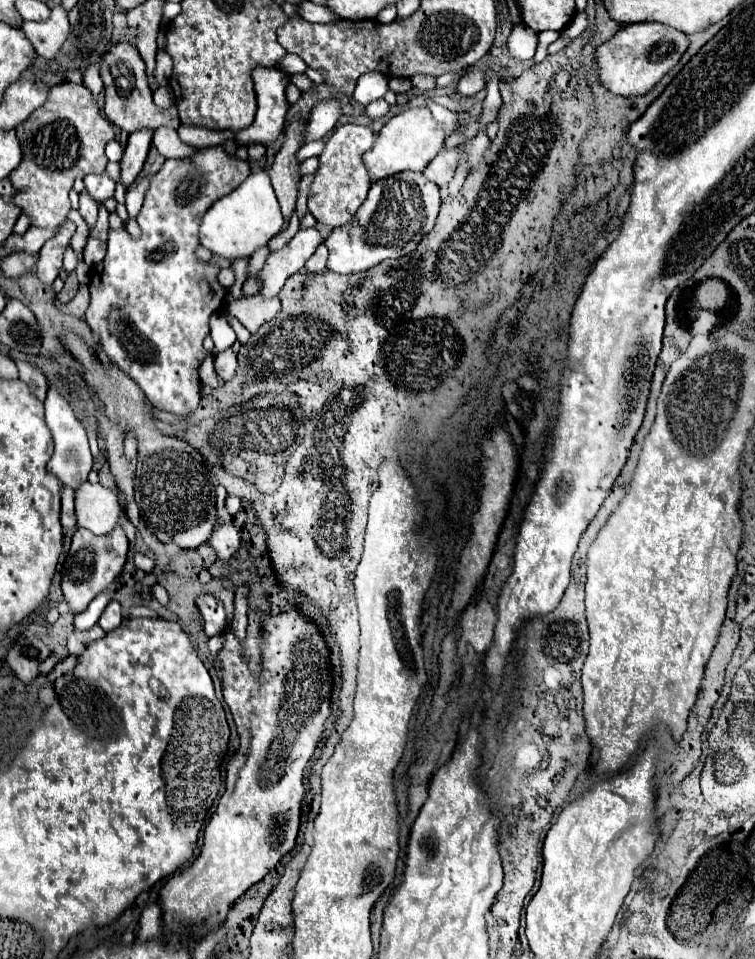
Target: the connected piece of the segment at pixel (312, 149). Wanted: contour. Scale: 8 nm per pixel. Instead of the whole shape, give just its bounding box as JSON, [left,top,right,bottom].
[297,138,327,162]

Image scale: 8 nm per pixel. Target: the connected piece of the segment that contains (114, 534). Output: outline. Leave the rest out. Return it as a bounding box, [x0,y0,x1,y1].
[62,526,128,614]

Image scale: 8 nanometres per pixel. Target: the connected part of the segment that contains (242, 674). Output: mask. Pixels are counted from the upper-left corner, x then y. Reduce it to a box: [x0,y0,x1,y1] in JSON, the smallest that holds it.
[160,588,332,936]

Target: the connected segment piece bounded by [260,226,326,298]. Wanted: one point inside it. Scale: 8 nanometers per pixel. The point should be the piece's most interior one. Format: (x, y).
(281, 264)

